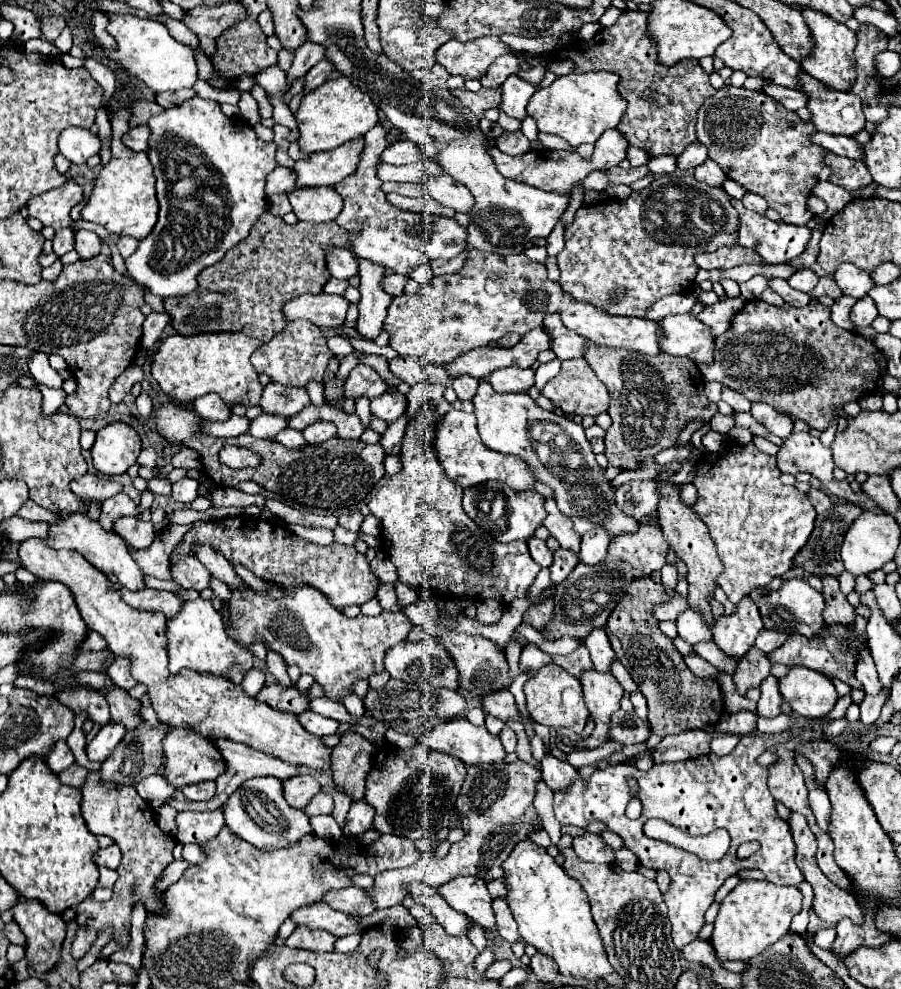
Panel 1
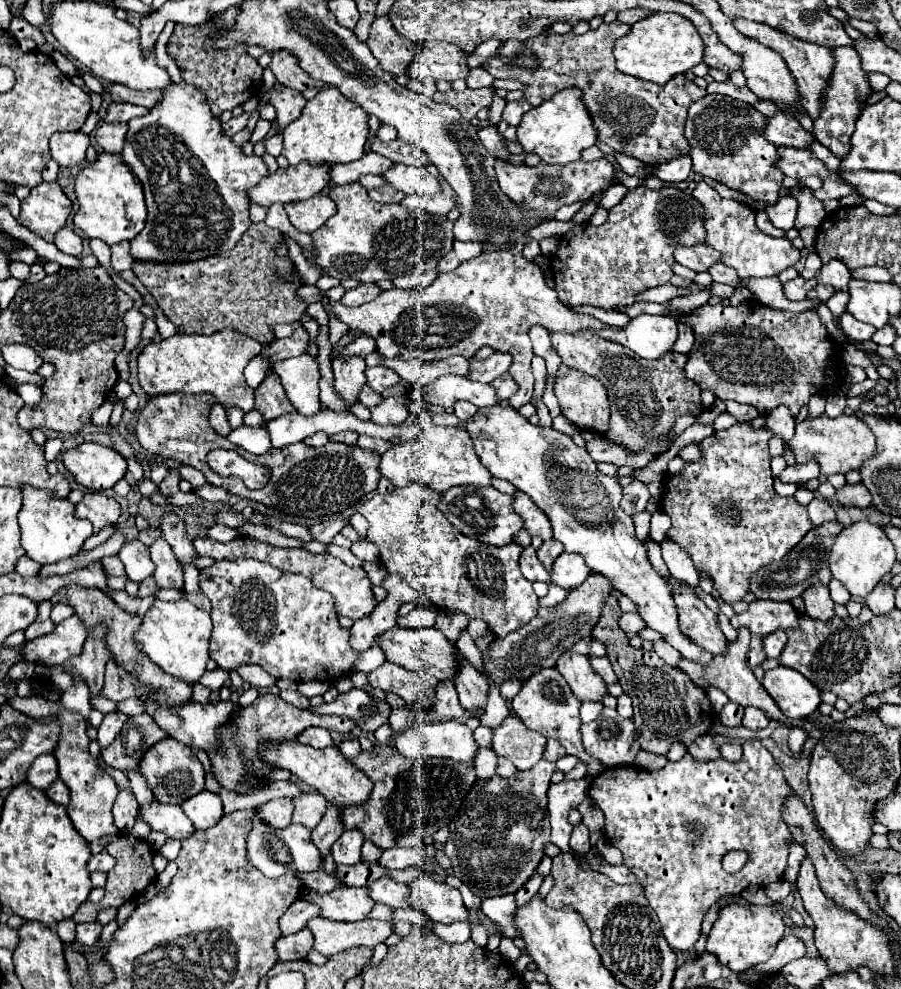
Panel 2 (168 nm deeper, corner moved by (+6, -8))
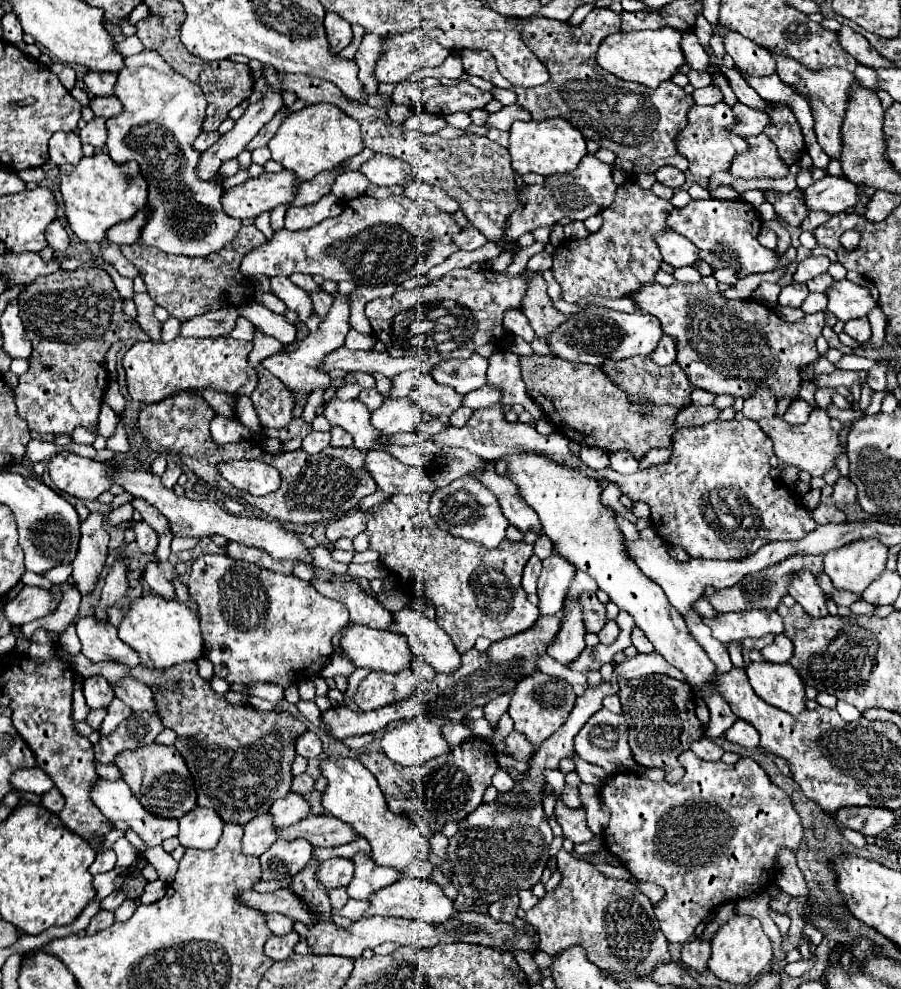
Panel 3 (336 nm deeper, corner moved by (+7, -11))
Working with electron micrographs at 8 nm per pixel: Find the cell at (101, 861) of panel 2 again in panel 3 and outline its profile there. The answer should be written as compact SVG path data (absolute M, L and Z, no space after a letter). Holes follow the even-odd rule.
M109 849L109 851L103 851L97 855L97 859L91 863L89 867L89 873L91 875L97 875L97 873L107 873L111 871L115 865L115 853Z

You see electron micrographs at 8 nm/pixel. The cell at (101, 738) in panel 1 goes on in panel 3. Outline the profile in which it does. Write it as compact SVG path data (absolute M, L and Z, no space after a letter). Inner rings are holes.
M115 699L115 701L107 707L107 717L103 719L99 733L101 733L101 735L109 735L109 731L115 731L115 727L117 727L123 719L127 719L129 715L131 715L131 709L129 709L123 701Z

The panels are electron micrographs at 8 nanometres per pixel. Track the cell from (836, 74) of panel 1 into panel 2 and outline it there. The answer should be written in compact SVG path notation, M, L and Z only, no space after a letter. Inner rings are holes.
M836 48L836 68L830 80L830 86L824 94L824 106L820 116L814 122L814 136L820 144L824 144L834 156L844 160L848 156L848 150L852 148L850 138L854 134L854 126L858 116L862 114L862 106L866 104L868 96L872 94L868 74L860 68L860 56L856 56L854 48Z

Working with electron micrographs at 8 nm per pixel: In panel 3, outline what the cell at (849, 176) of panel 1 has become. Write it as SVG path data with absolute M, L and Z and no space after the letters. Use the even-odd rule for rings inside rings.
M765 133L747 137L747 141L751 143L753 149L749 149L747 153L737 155L733 159L733 165L729 169L733 177L745 177L745 179L775 177L775 179L781 179L781 177L789 175L791 167L787 163L783 163L783 159L779 159L775 143L771 143L771 139L767 139Z

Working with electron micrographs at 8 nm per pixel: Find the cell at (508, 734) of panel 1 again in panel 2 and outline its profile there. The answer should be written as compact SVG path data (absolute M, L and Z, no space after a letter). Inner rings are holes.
M498 756L498 768L496 768L496 774L502 776L502 778L510 778L512 774L516 774L516 766L514 766L508 758Z

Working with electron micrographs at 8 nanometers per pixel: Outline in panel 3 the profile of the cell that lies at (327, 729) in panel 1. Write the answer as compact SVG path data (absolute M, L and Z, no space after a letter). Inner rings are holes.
M307 731L307 733L299 735L295 747L297 747L297 755L307 757L307 759L309 757L319 757L323 753L323 743L313 731Z

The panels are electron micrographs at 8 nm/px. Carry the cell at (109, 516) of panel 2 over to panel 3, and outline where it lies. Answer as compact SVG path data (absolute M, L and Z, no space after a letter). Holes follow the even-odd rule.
M95 511L81 523L81 541L73 559L73 579L81 593L91 593L97 585L101 567L105 565L109 533L105 531L105 515Z

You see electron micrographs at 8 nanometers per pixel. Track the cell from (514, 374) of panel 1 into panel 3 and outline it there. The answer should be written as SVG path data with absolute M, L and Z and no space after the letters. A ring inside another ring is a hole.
M401 373L393 379L393 389L389 397L405 397L415 401L423 413L431 417L437 415L451 415L459 405L463 405L463 395L451 391L451 387L443 383L435 383L431 375L423 373Z

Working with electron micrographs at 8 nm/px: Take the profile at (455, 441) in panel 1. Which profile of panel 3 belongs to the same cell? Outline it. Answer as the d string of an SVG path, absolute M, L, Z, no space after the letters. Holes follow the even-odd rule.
M369 451L365 457L365 469L371 473L377 487L387 497L397 493L433 495L437 489L431 475L425 469L405 465L385 451Z

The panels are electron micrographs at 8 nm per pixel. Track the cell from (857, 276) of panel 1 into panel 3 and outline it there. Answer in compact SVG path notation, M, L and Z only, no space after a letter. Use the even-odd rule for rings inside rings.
M807 257L805 261L799 263L795 275L793 275L793 281L799 281L799 283L807 283L809 279L825 273L829 269L831 261L829 257Z

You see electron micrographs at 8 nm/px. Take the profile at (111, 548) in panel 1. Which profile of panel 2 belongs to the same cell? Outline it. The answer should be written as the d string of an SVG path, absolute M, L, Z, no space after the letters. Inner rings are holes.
M28 484L20 486L20 490L22 490L22 508L18 512L18 522L22 528L24 554L42 566L78 554L84 540L92 536L92 524L88 524L88 520L80 520L74 516L74 504L52 496L52 492L48 490L32 488Z

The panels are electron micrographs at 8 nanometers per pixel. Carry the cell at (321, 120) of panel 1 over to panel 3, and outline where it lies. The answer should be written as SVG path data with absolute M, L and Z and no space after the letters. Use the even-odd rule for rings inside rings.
M317 103L317 105L307 105L301 111L291 113L283 121L283 127L279 127L277 135L269 141L269 149L271 149L273 159L279 161L285 169L293 171L299 181L309 181L317 173L335 169L345 159L361 153L363 141L361 141L359 123L355 119L339 111L339 107L335 105Z

